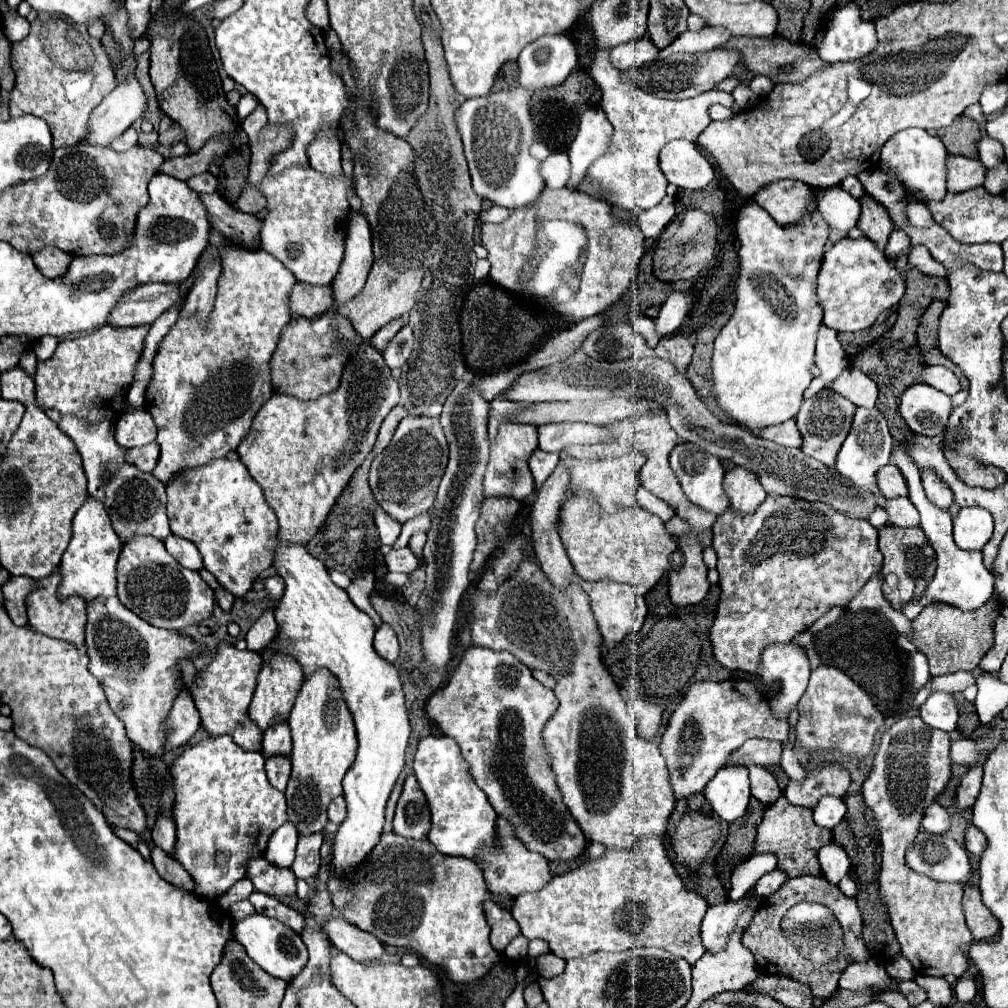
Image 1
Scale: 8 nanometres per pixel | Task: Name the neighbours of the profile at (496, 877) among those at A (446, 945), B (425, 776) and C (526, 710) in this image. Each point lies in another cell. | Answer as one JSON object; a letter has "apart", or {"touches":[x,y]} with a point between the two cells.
{"A":{"touches":[486,884]},"B":{"touches":[489,846]},"C":{"touches":[520,839]}}

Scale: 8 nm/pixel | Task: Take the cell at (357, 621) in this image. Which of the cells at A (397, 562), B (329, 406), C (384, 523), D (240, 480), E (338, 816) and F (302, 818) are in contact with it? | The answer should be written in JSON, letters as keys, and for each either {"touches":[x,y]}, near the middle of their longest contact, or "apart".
{"A":"apart","B":{"touches":[290,541]},"C":"apart","D":{"touches":[272,548]},"E":{"touches":[345,808]},"F":{"touches":[350,713]}}

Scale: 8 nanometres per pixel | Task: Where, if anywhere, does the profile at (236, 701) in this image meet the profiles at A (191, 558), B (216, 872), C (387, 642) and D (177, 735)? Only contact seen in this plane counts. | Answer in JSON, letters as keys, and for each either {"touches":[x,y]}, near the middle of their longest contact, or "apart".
{"A":"apart","B":{"touches":[236,743]},"C":"apart","D":{"touches":[194,705]}}

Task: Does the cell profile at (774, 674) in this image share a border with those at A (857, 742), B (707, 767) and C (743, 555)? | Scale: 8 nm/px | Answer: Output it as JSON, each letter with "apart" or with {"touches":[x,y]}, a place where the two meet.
{"A":{"touches":[805,689]},"B":{"touches":[772,711]},"C":{"touches":[765,647]}}

